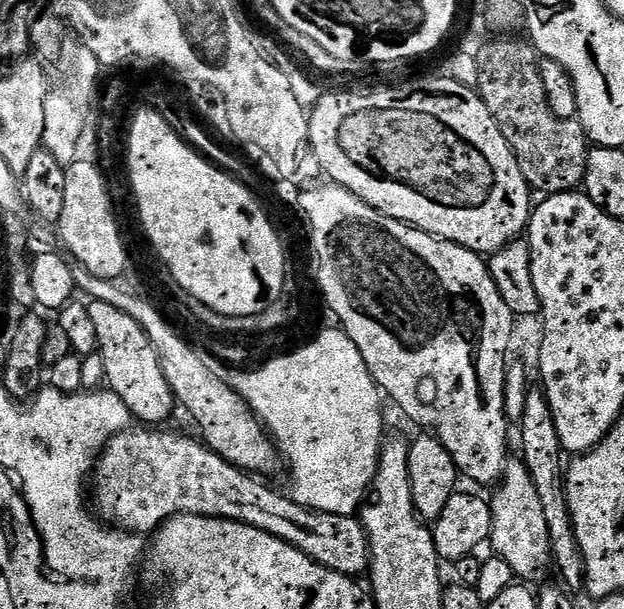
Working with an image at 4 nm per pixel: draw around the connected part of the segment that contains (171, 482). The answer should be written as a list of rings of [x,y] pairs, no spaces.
[[[156,427],[123,429],[108,440],[104,450],[100,453],[90,478],[90,501],[95,512],[109,526],[130,533],[148,535],[159,529],[168,518],[175,517],[177,513],[225,517],[231,521],[253,525],[258,527],[258,531],[266,531],[290,543],[298,551],[302,551],[307,557],[314,559],[322,567],[332,569],[335,573],[344,573],[353,579],[359,578],[359,573],[360,576],[367,574],[370,560],[368,536],[359,516],[315,513],[313,509],[307,509],[293,501],[291,496],[284,494],[283,497],[278,490],[271,489],[264,482],[267,480],[234,467],[226,459],[212,452],[203,440],[195,436],[194,438],[179,437],[176,433],[159,433],[160,431]]]

